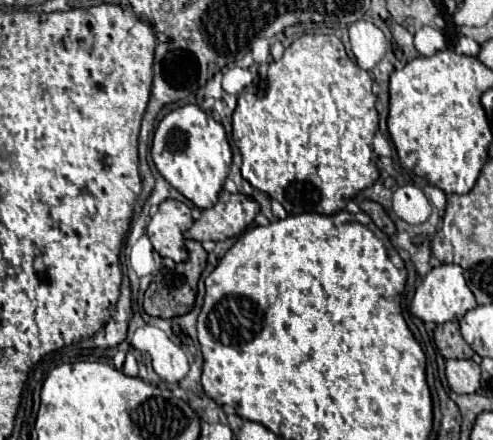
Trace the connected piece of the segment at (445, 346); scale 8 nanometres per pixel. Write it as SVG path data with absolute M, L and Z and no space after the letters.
M459 323L437 325L433 337L435 337L435 345L439 353L445 359L467 359L473 355L473 351L467 347L467 343L463 341L459 333Z

